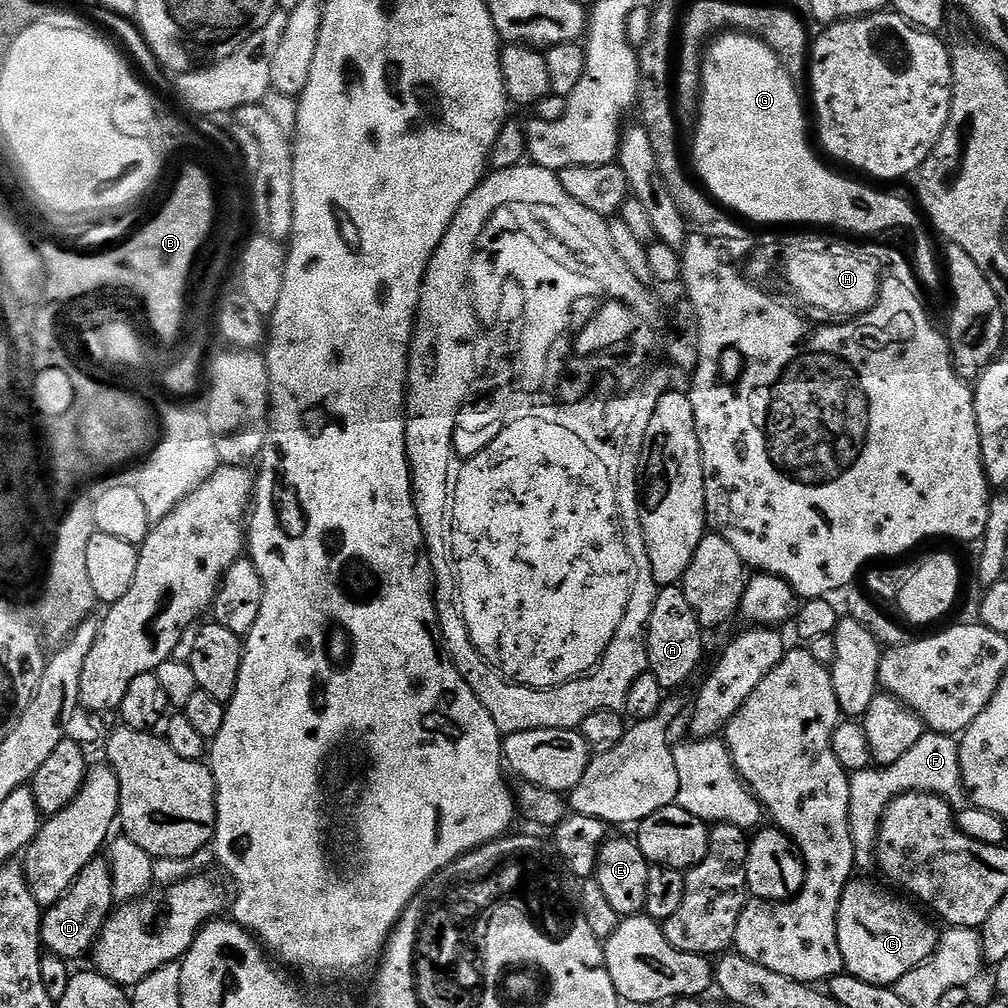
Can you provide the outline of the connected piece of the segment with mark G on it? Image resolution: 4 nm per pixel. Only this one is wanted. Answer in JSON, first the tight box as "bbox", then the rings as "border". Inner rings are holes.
{"bbox":[692,31,921,238],"border":[[[725,31],[717,35],[715,39],[707,45],[702,56],[700,65],[700,111],[694,120],[696,133],[692,136],[692,160],[696,163],[695,175],[700,175],[699,183],[725,209],[733,208],[740,216],[745,216],[748,220],[757,220],[760,224],[829,224],[832,228],[845,228],[848,232],[861,232],[861,237],[868,238],[871,232],[888,232],[891,228],[916,228],[920,224],[921,217],[917,209],[907,204],[904,200],[899,200],[896,196],[891,196],[888,192],[875,192],[872,188],[867,188],[864,184],[855,184],[852,180],[847,180],[844,176],[839,176],[836,172],[824,168],[824,164],[812,153],[812,148],[808,145],[808,124],[804,121],[804,104],[802,94],[794,86],[790,74],[782,66],[779,52],[775,52],[770,45],[759,40],[757,36],[749,36],[743,32]]]}

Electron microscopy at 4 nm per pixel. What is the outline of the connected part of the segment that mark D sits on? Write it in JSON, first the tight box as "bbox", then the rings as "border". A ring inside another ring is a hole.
{"bbox":[40,858,117,962],"border":[[[103,858],[92,860],[78,874],[65,896],[43,913],[40,922],[41,945],[51,955],[61,956],[69,962],[75,961],[75,956],[80,956],[83,952],[91,953],[117,903],[115,885],[111,863]]]}

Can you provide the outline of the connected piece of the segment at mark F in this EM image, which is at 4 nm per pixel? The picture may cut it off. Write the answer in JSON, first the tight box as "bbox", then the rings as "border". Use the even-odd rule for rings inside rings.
{"bbox":[850,731,970,869],"border":[[[925,731],[922,738],[918,738],[918,743],[906,753],[903,758],[898,758],[898,762],[880,766],[869,766],[863,768],[861,772],[851,773],[850,776],[850,830],[854,838],[856,847],[856,862],[862,869],[873,867],[874,853],[876,850],[876,837],[880,834],[880,820],[884,817],[884,809],[887,808],[891,800],[896,796],[901,796],[907,792],[929,792],[932,796],[941,796],[947,800],[953,810],[969,807],[970,797],[964,788],[962,780],[962,766],[960,765],[960,742],[955,735],[946,732]]]}

